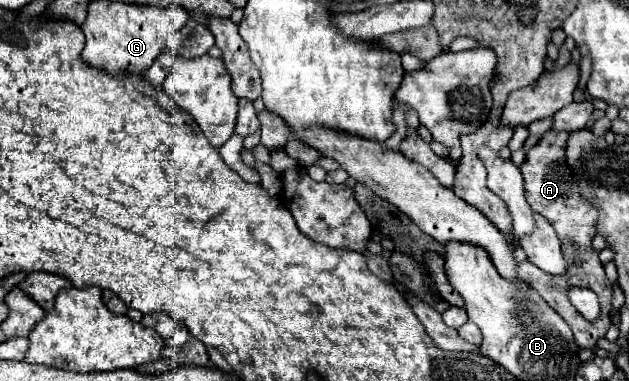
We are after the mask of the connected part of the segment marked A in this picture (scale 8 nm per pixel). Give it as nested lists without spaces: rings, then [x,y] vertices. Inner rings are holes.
[[[548,132],[540,138],[540,142],[526,154],[526,162],[522,164],[522,176],[524,176],[524,184],[526,184],[526,200],[532,206],[534,212],[542,214],[556,230],[560,242],[562,242],[562,252],[564,258],[568,260],[568,270],[564,276],[550,276],[544,274],[542,270],[534,268],[530,270],[532,278],[524,278],[528,280],[536,292],[568,322],[568,326],[572,328],[576,340],[586,346],[586,348],[594,348],[596,340],[606,336],[606,330],[610,326],[610,310],[612,310],[612,282],[606,278],[602,262],[598,260],[598,252],[592,250],[592,238],[594,238],[594,224],[598,220],[598,210],[580,198],[580,190],[574,184],[566,160],[564,160],[564,148],[566,148],[566,132]],[[572,286],[580,286],[580,288],[590,288],[592,292],[596,292],[598,300],[600,300],[600,318],[590,324],[586,322],[580,312],[572,306],[572,302],[568,300],[568,290]]]

